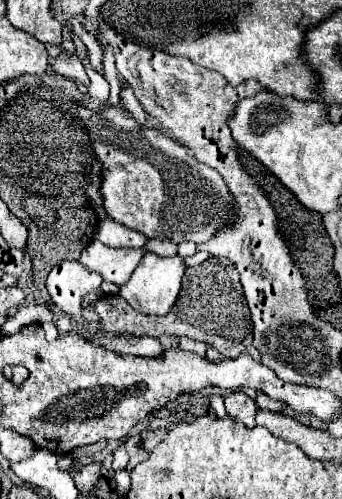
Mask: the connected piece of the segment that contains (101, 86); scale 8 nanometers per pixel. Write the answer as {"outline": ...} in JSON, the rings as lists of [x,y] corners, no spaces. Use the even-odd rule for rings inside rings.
{"outline":[[[86,58],[86,62],[84,62],[84,66],[88,68],[88,76],[90,76],[90,86],[88,86],[90,96],[96,98],[96,100],[100,100],[100,102],[106,102],[106,100],[108,100],[108,92],[110,92],[110,90],[108,90],[108,82],[104,80],[104,76],[96,74],[94,70],[90,70],[88,58]]]}

